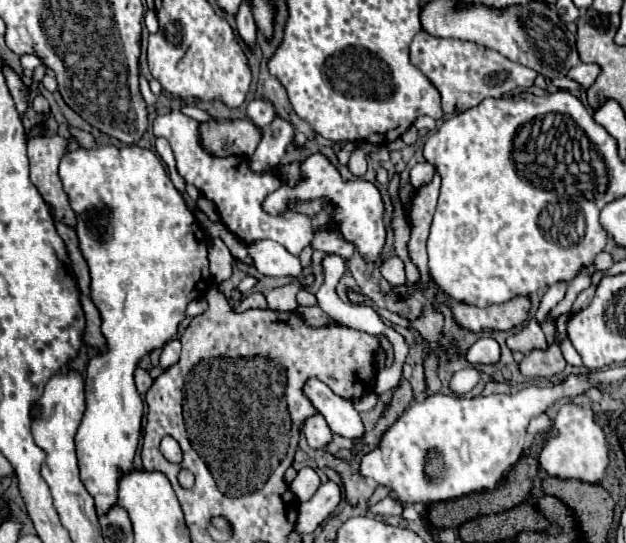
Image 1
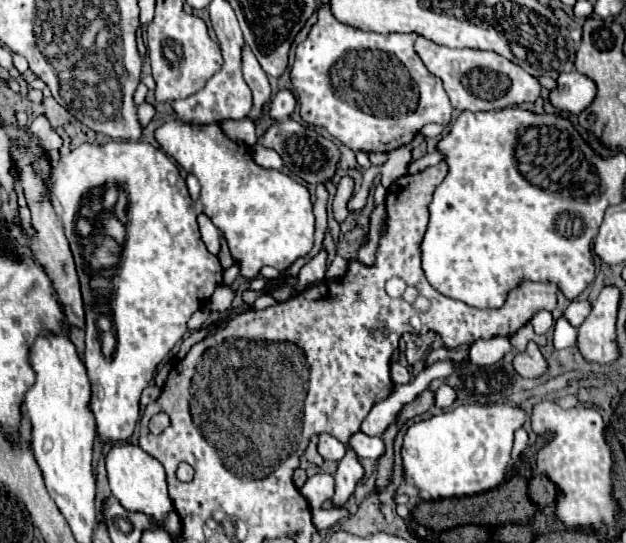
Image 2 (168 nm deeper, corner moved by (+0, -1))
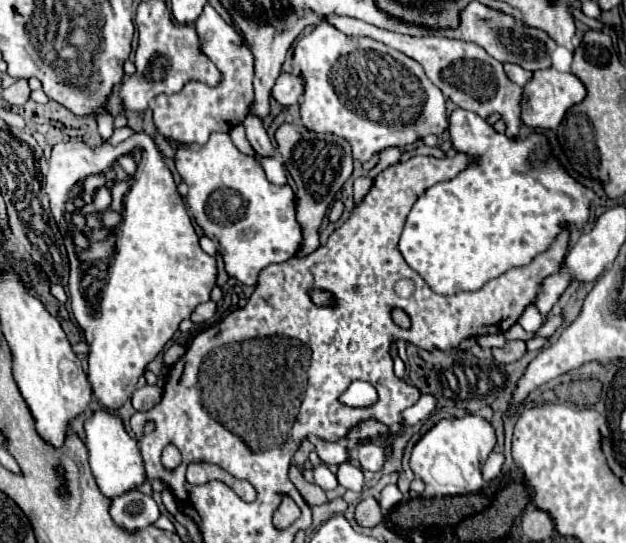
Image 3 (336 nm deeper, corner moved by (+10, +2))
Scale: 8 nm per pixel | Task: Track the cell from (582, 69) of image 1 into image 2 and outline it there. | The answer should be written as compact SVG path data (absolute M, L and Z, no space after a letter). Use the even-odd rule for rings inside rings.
M568 72L560 74L556 78L556 88L550 90L550 104L564 112L564 114L580 114L584 108L592 104L596 98L596 84L580 74L580 72Z

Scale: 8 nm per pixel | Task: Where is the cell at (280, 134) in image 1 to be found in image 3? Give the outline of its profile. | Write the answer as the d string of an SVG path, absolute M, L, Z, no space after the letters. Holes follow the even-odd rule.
M268 155L268 157L256 157L256 161L260 163L260 167L264 169L266 177L276 183L276 185L284 185L286 183L286 175L284 175L284 167L278 155Z

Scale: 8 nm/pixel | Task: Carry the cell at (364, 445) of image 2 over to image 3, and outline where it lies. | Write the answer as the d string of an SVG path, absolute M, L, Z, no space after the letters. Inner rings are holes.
M364 443L358 447L358 461L360 461L362 469L368 469L374 473L374 471L382 469L382 465L384 465L384 451L380 445Z

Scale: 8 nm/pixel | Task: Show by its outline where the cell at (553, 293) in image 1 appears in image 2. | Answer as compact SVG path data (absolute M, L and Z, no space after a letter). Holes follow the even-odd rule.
M540 310L540 312L536 312L534 318L530 320L530 324L534 326L534 332L536 332L536 334L546 334L546 332L554 326L552 312L548 312L548 310Z

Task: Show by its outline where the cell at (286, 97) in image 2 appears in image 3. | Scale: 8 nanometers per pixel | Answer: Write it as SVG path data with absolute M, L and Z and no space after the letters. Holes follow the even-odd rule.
M282 73L272 87L272 97L282 107L290 107L290 105L298 103L298 97L302 95L302 91L304 91L302 79L296 73Z

